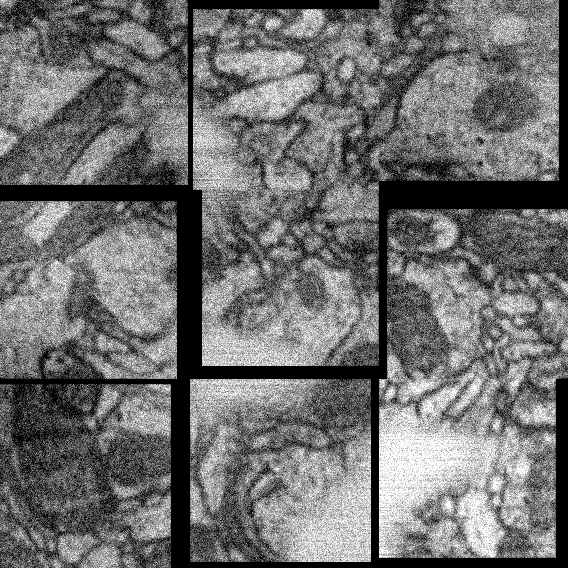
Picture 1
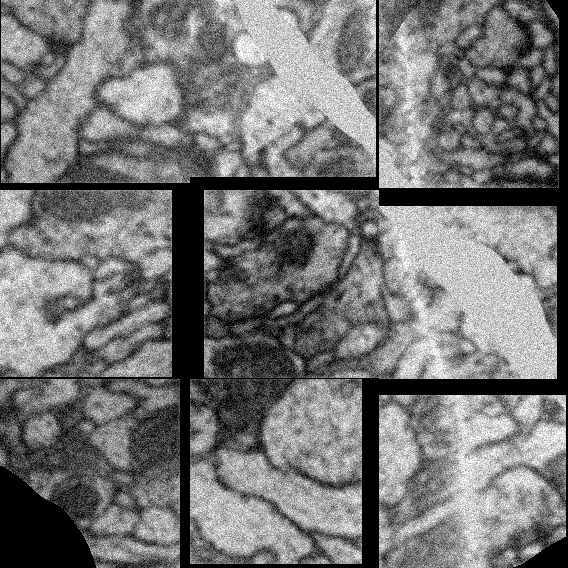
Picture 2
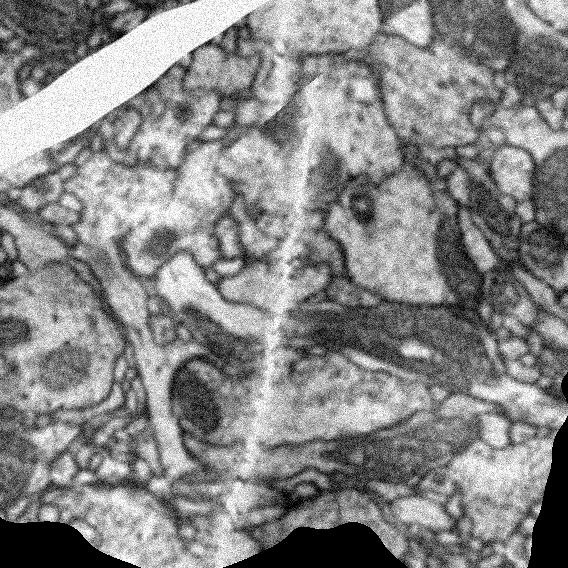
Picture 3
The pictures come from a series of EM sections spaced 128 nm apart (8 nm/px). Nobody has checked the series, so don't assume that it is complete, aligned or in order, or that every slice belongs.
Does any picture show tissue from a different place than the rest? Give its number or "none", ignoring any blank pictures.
none

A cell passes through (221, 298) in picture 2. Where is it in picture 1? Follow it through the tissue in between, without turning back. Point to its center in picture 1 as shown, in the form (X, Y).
(314, 313)

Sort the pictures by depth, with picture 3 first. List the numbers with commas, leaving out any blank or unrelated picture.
3, 1, 2

